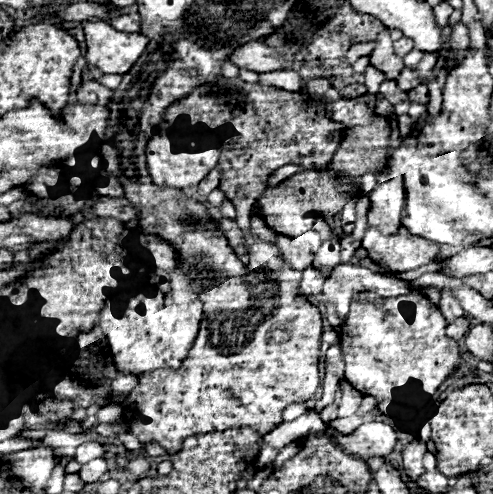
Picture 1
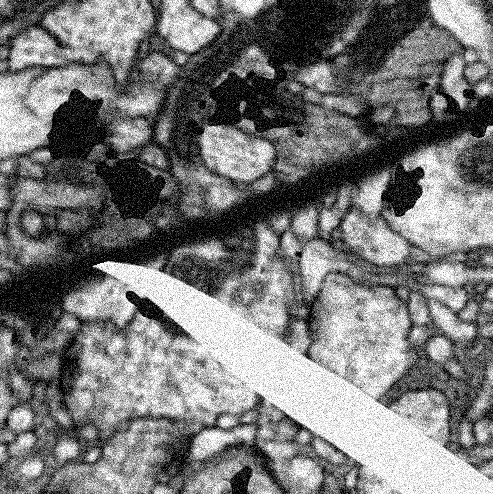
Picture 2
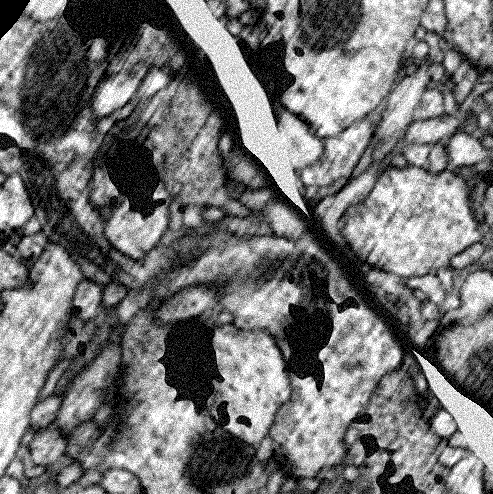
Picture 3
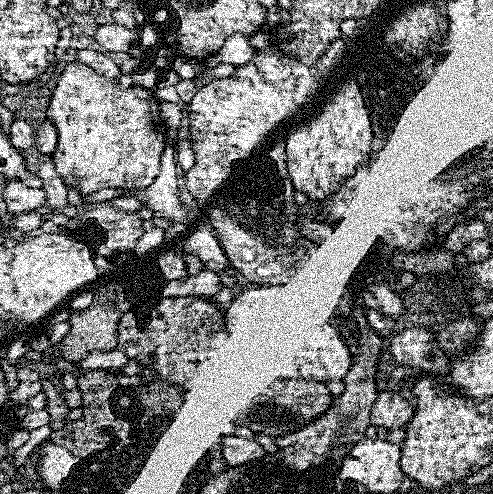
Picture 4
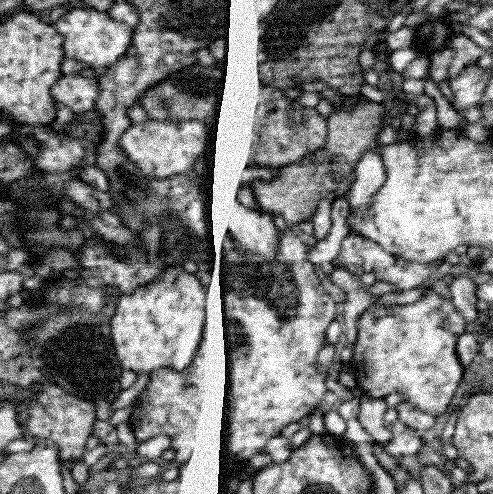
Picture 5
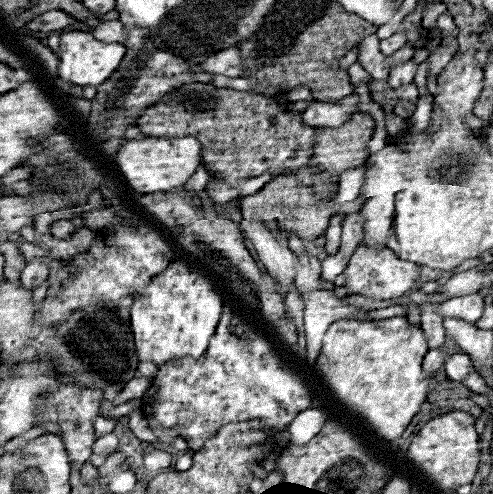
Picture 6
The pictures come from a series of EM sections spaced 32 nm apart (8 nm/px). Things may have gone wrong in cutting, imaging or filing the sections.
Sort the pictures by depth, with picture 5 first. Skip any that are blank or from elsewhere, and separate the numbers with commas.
5, 4, 6, 2, 1, 3

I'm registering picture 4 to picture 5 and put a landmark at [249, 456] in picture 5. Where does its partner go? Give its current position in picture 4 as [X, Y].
[271, 48]

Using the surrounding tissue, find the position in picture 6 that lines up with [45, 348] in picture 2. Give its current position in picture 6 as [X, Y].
[125, 397]

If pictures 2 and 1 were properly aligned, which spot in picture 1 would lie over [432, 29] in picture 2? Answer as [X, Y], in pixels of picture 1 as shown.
[355, 15]

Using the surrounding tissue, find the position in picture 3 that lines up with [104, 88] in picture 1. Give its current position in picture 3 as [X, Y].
[35, 235]

